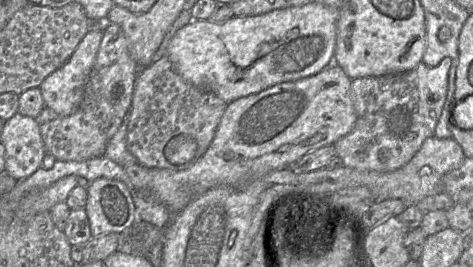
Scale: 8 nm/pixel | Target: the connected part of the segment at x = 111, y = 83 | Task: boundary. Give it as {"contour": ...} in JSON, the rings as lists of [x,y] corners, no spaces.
{"contour":[[[110,24],[90,71],[79,108],[69,116],[60,116],[44,106],[35,118],[47,159],[53,161],[86,161],[104,156],[108,142],[121,126],[130,110],[133,87],[139,68],[132,59],[125,35],[117,24]]]}

